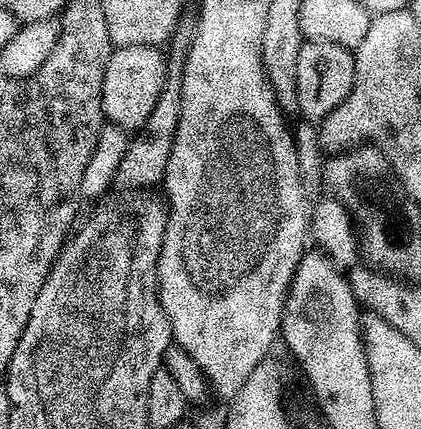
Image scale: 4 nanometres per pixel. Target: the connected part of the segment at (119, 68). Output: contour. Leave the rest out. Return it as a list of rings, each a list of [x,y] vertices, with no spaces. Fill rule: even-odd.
[[[156,47],[121,49],[109,61],[103,87],[103,109],[106,120],[126,133],[137,133],[149,122],[151,113],[161,101],[167,70],[162,52]]]

